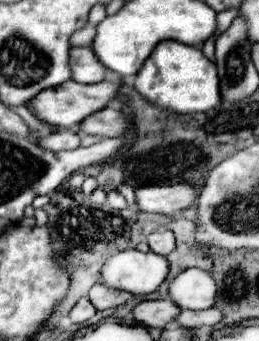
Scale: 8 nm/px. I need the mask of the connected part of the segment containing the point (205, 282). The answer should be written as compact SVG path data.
M187 268L169 284L169 300L181 310L205 310L217 300L217 286L209 272L199 268Z

